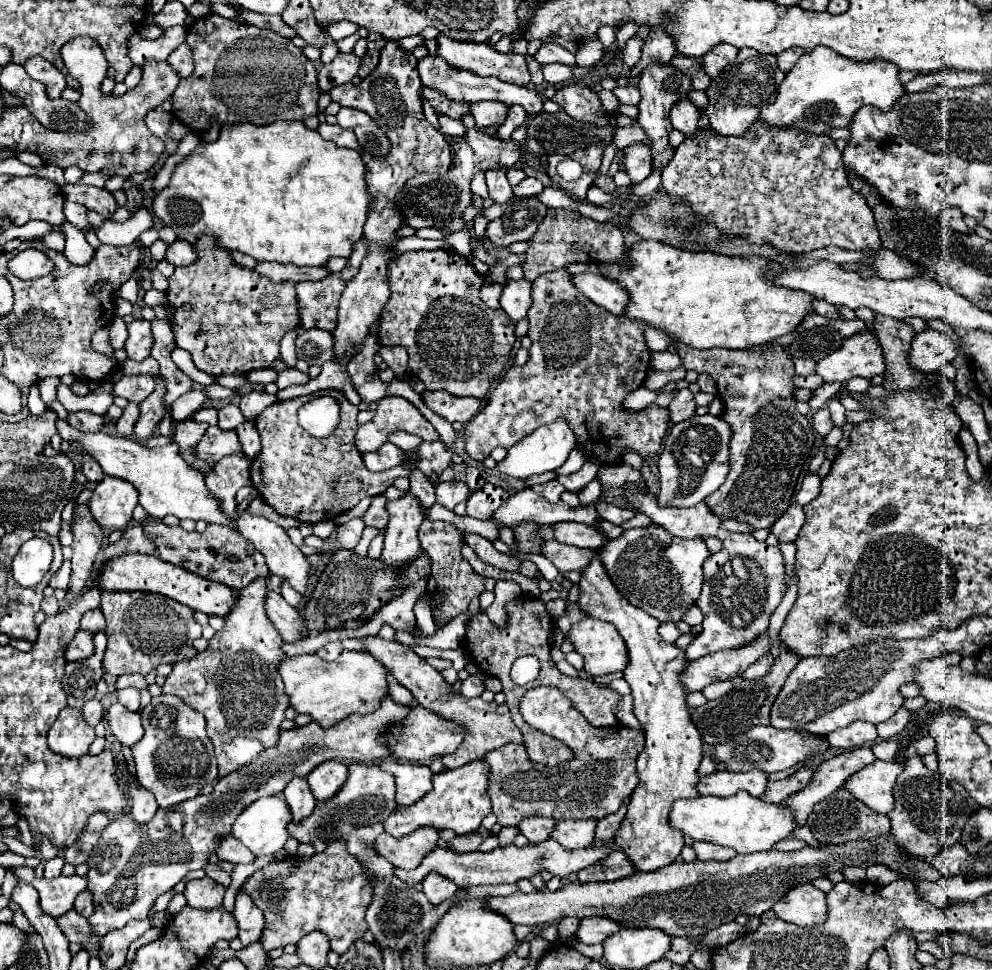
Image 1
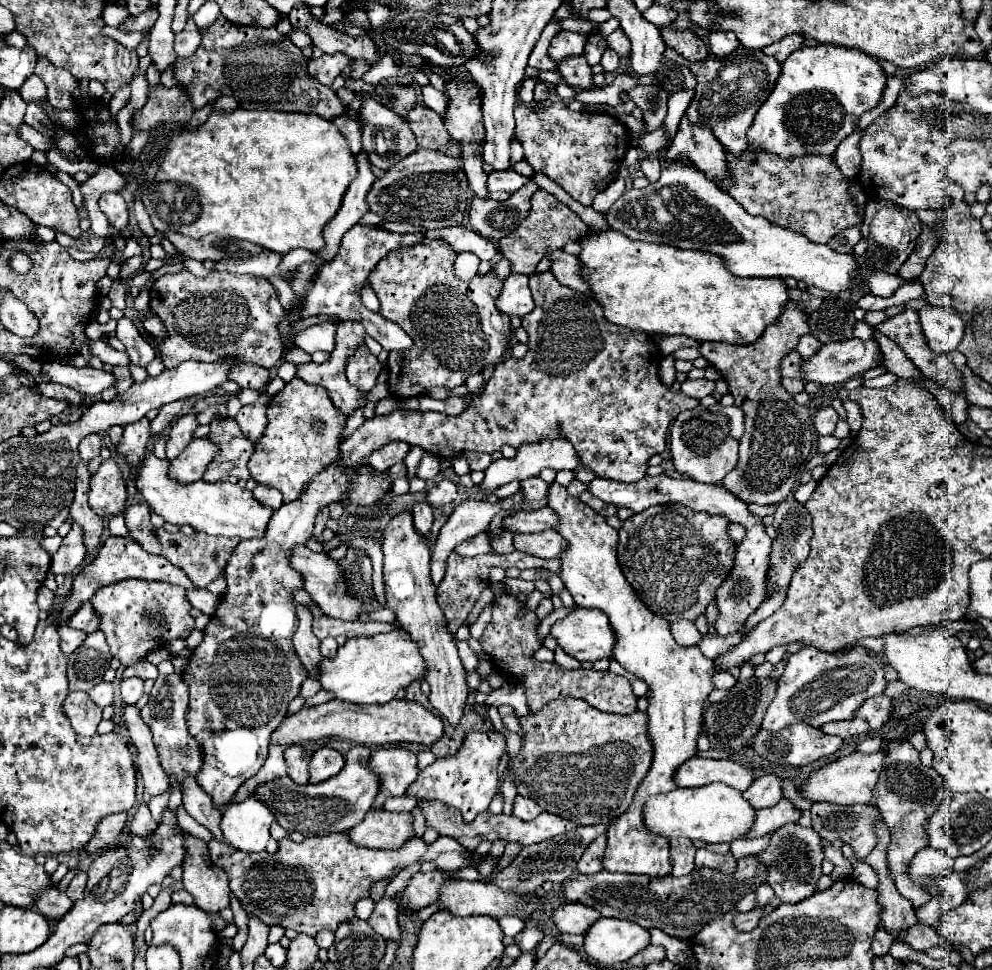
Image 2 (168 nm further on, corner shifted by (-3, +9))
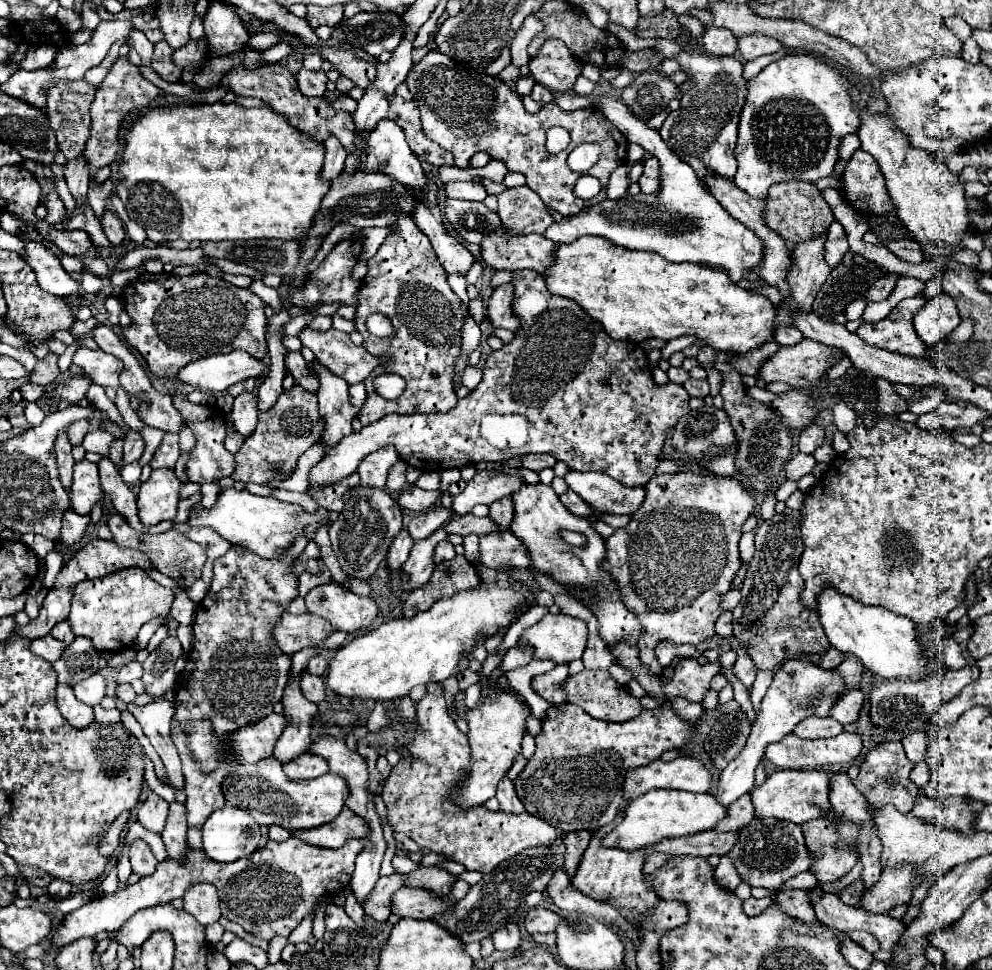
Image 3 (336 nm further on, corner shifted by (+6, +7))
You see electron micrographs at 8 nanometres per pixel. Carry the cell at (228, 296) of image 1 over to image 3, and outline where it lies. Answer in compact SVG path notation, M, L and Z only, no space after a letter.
M208 274L170 276L162 282L134 280L122 294L124 308L134 320L132 326L124 328L124 336L146 358L150 372L160 378L174 378L188 362L234 348L262 360L266 356L266 304L260 296L250 296L248 302L240 304L236 290L236 286Z

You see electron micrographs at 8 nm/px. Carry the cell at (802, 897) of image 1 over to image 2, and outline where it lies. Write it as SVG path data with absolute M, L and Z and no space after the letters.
M797 822L785 824L771 834L769 846L757 854L759 864L767 868L767 884L773 888L775 896L785 904L795 904L809 898L815 892L815 884L821 876L823 862L823 840L813 828L805 828Z

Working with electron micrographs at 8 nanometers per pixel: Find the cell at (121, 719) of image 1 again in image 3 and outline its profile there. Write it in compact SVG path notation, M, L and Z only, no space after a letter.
M148 792L148 798L140 804L138 808L138 822L146 828L150 828L152 832L160 834L164 824L166 824L166 816L168 816L168 802L162 800L160 796L156 796L154 792Z

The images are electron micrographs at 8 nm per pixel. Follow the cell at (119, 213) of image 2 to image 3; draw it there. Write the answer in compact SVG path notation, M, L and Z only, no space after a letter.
M106 210L106 212L102 214L100 224L102 224L102 230L104 230L104 234L108 236L108 240L110 240L114 246L120 246L122 240L126 238L126 232L124 232L124 226L122 226L122 222L118 220L118 216L116 216L112 210Z

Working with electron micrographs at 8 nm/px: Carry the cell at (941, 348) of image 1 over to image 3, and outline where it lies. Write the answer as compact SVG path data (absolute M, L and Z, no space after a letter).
M938 294L916 312L914 328L926 346L936 346L944 336L948 336L960 324L958 308L954 298L948 294Z

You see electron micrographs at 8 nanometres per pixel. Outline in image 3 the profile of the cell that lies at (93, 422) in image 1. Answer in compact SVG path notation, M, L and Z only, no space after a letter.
M24 384L22 388L20 388L20 394L22 394L22 398L24 400L28 400L28 402L38 402L40 400L40 396L44 394L44 386L40 386L40 384Z

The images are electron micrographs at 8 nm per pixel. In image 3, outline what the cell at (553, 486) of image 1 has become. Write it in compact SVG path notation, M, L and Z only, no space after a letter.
M504 496L502 500L490 506L490 518L494 518L502 528L508 528L514 520L514 502L512 496Z

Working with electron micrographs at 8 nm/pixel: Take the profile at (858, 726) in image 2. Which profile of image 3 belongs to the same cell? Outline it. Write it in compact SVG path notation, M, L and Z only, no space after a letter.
M806 718L804 722L800 722L794 728L796 734L800 734L800 738L830 738L830 736L838 736L840 732L844 732L842 724L836 722L834 718Z

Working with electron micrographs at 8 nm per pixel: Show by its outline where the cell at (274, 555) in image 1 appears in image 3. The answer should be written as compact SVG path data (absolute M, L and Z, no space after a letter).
M332 580L328 584L316 586L306 594L306 608L310 614L318 614L332 622L338 630L348 634L358 632L376 616L376 600L358 596L352 590L346 590L340 582Z

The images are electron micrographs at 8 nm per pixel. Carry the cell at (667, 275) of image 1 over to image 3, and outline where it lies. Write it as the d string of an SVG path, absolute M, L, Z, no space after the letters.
M600 236L560 244L546 282L552 294L576 300L614 340L696 336L714 350L748 352L772 338L774 304L758 292L740 288L726 272L666 262L660 254L626 250Z

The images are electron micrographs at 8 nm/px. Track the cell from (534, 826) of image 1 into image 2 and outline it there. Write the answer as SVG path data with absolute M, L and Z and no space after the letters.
M515 796L515 802L513 802L513 816L521 818L521 820L533 820L541 814L541 808L531 800L531 798L525 798L525 796Z

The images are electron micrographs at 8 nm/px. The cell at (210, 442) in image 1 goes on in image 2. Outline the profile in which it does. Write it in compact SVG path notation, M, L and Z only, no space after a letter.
M195 438L191 444L175 458L171 460L169 476L171 480L179 484L193 484L195 480L201 480L207 464L217 454L217 446L207 438Z

